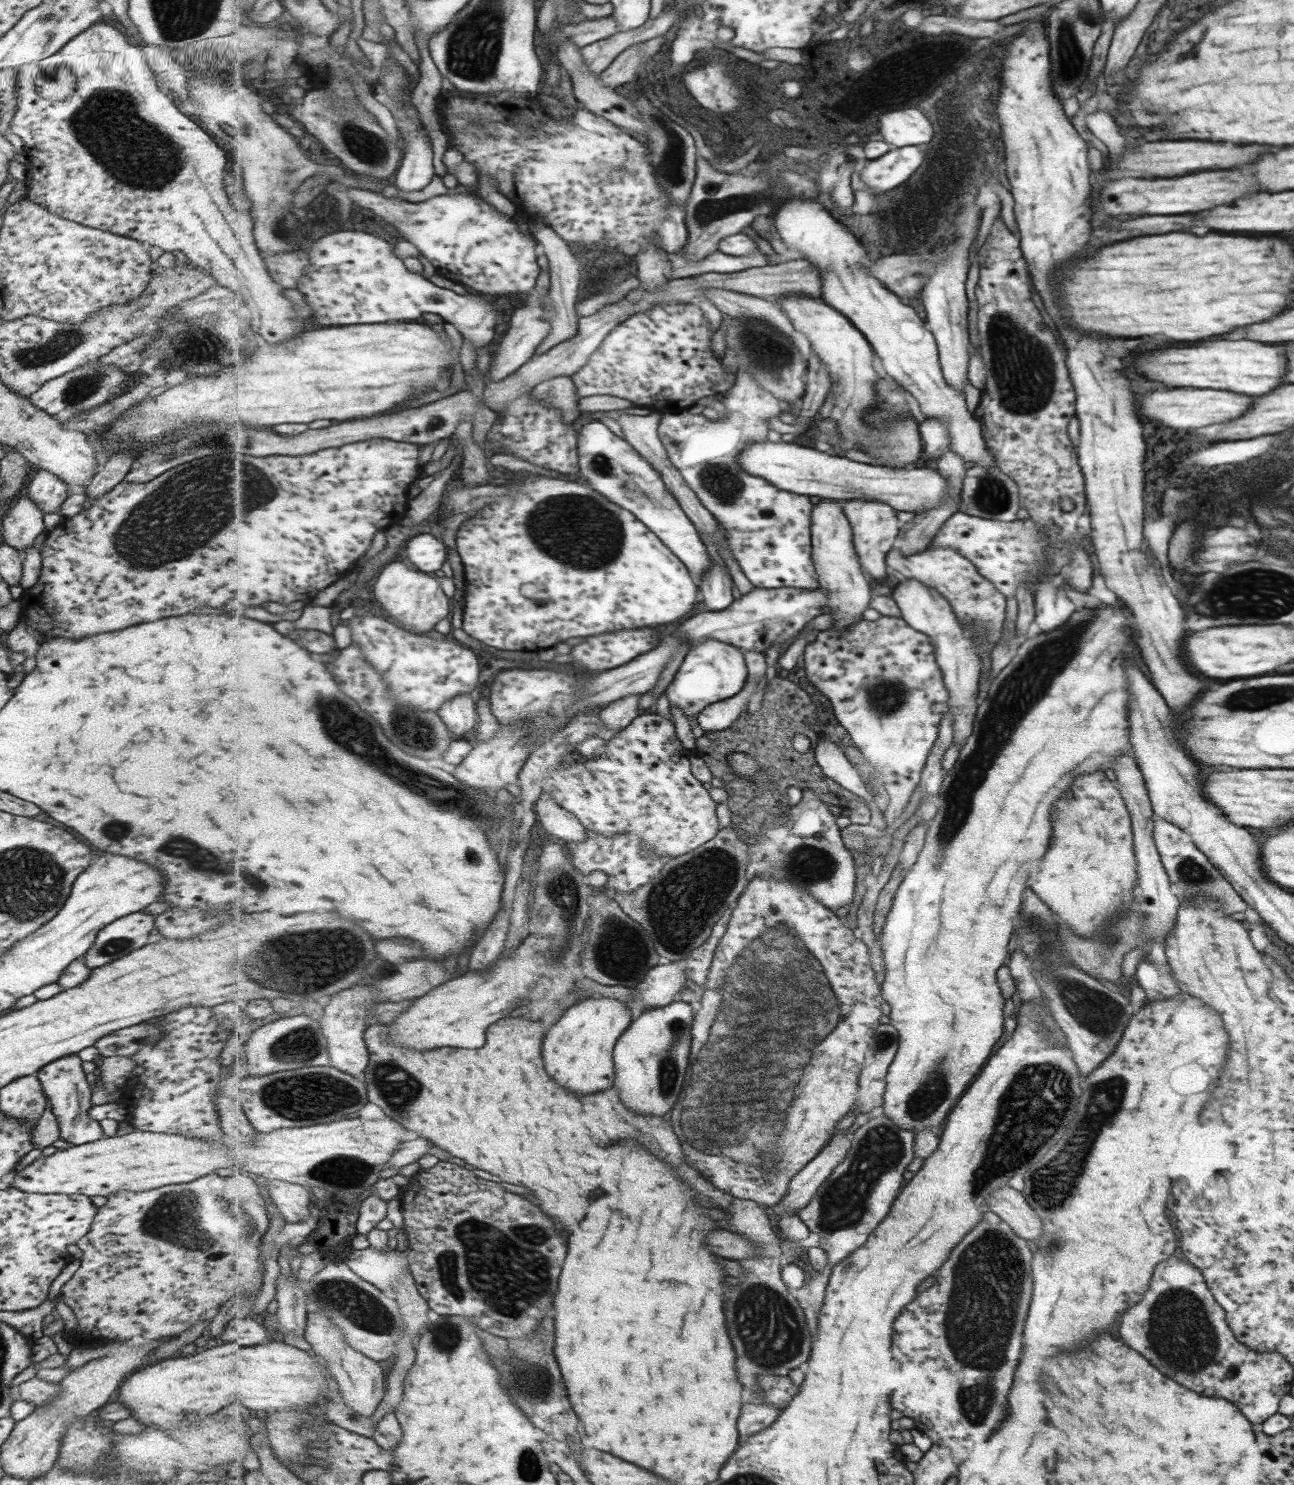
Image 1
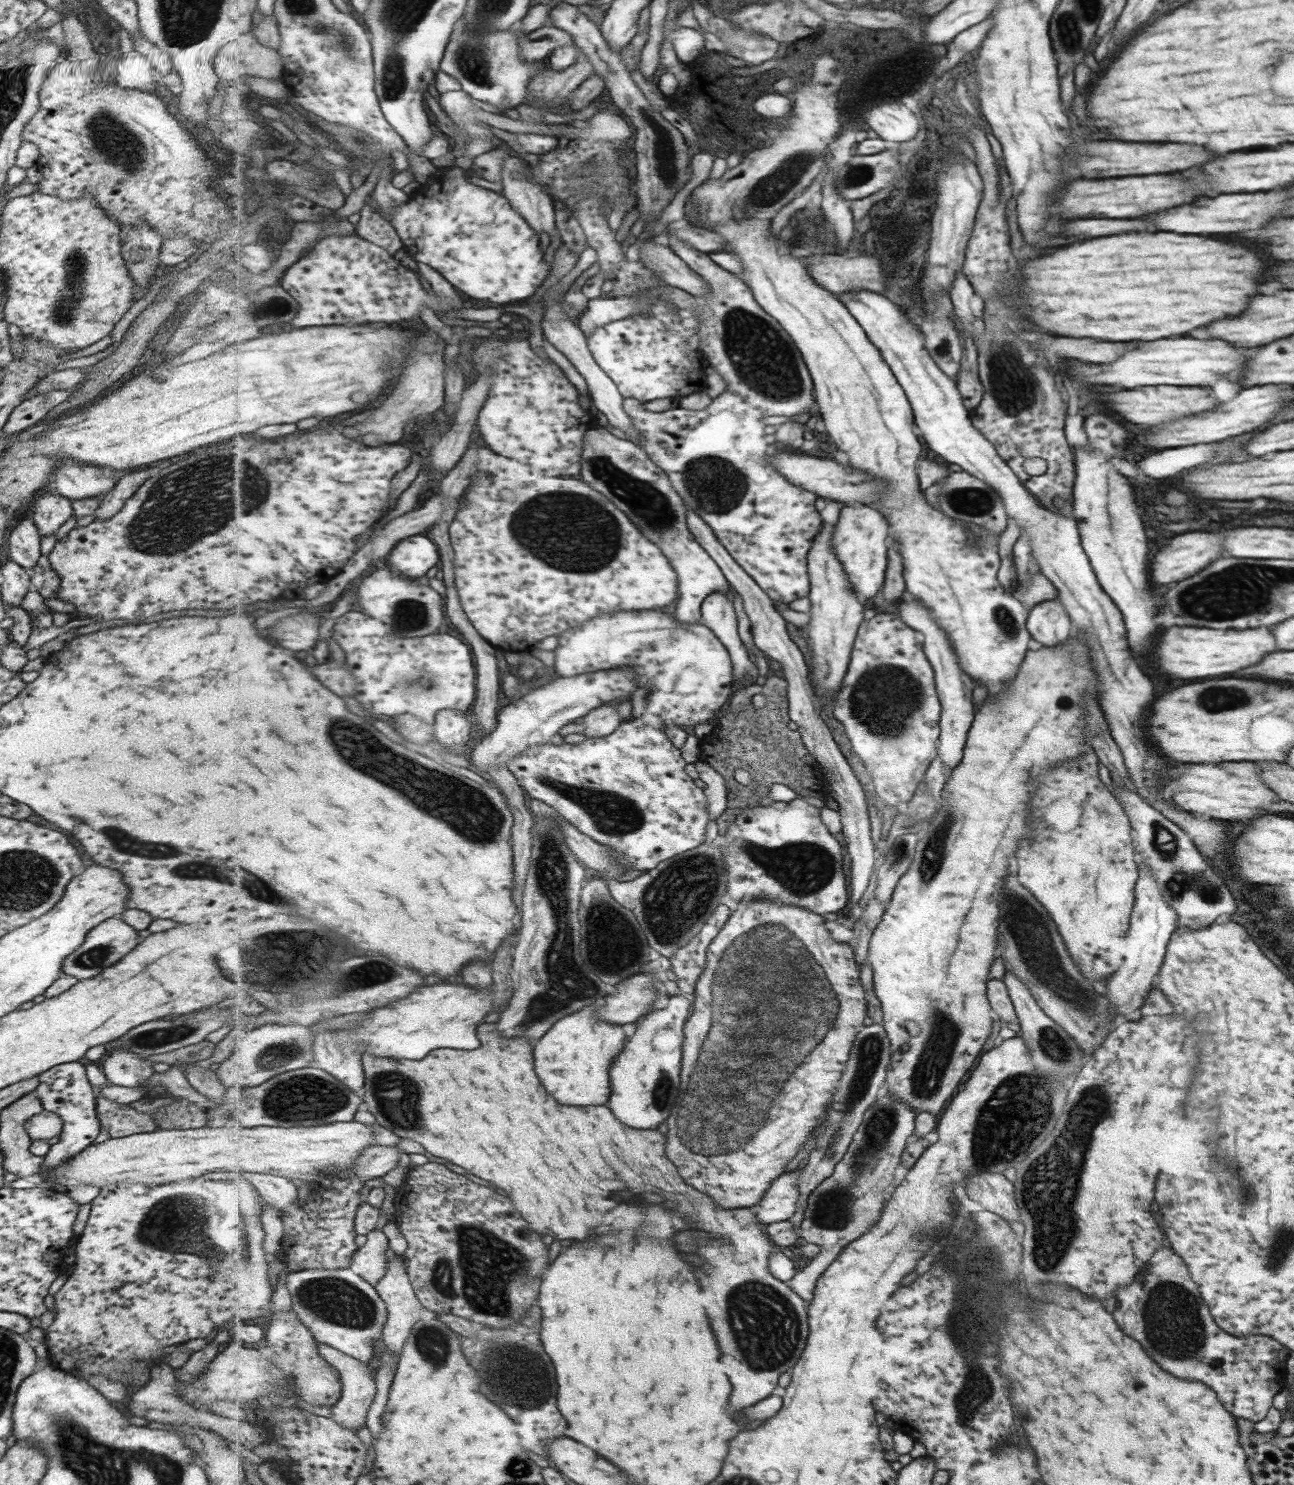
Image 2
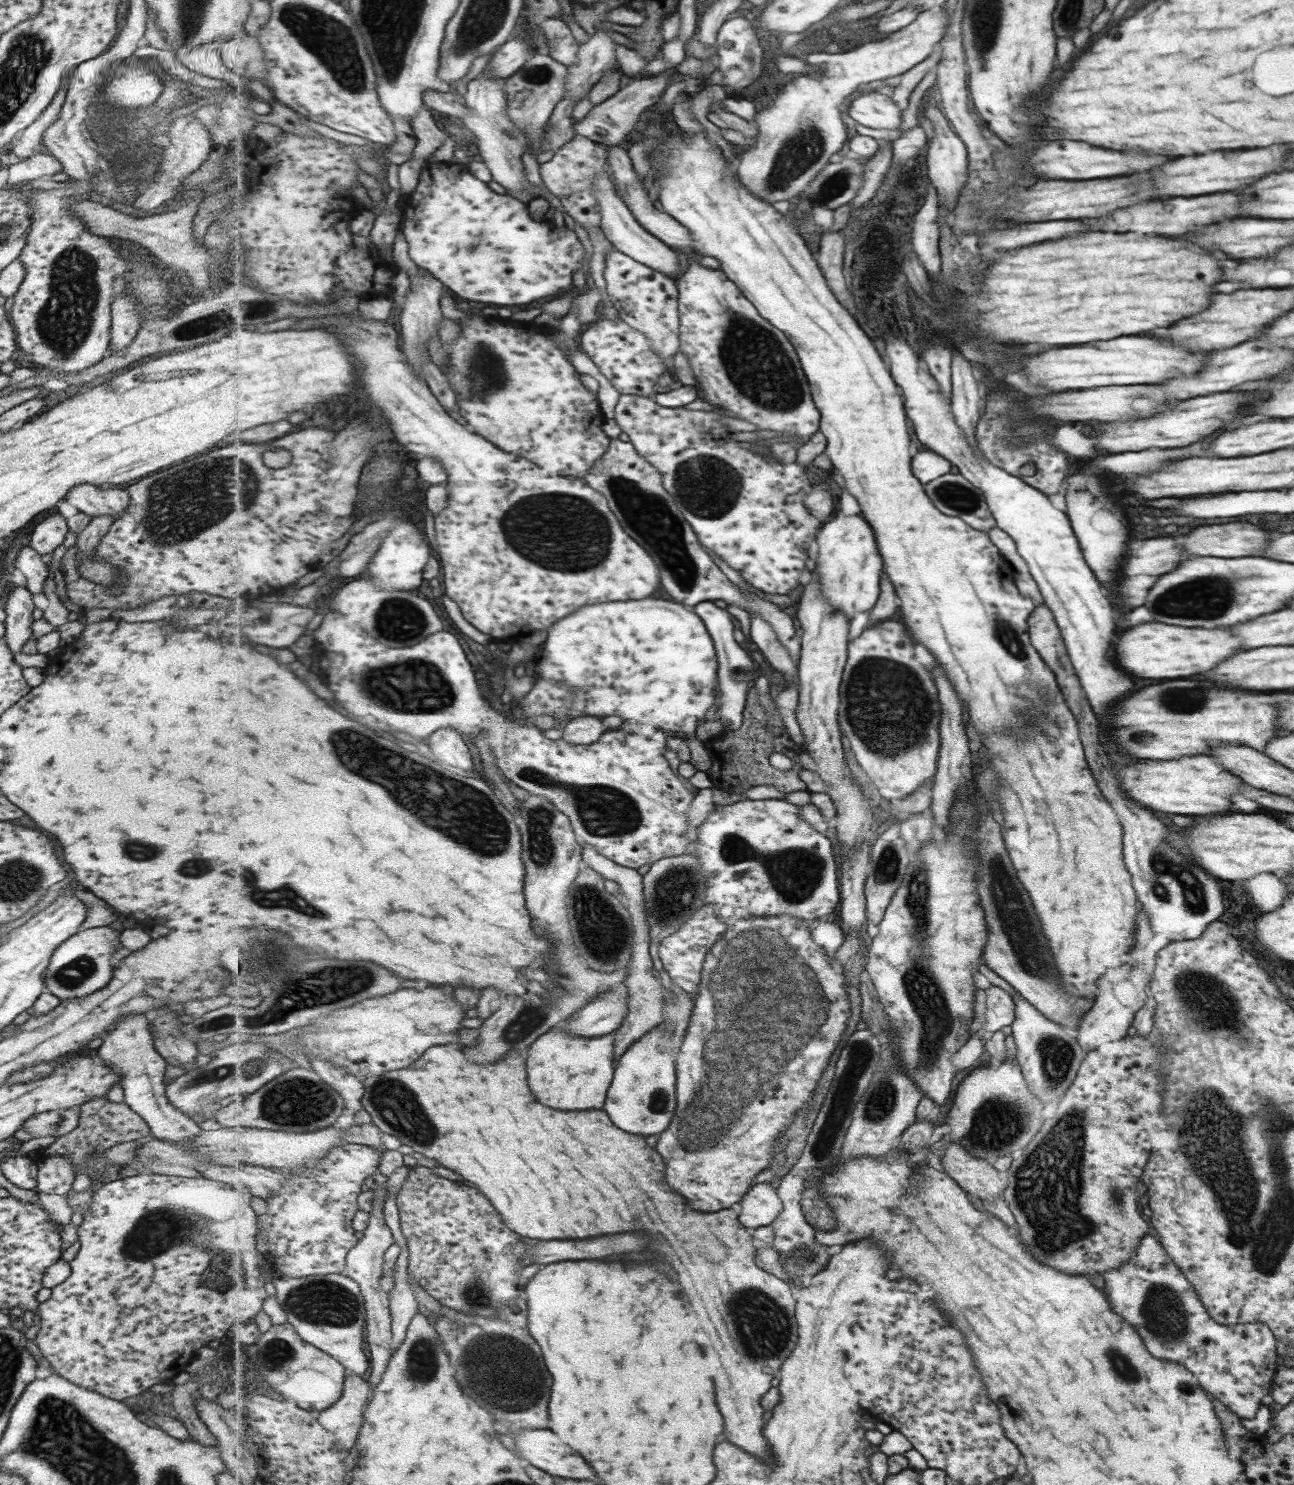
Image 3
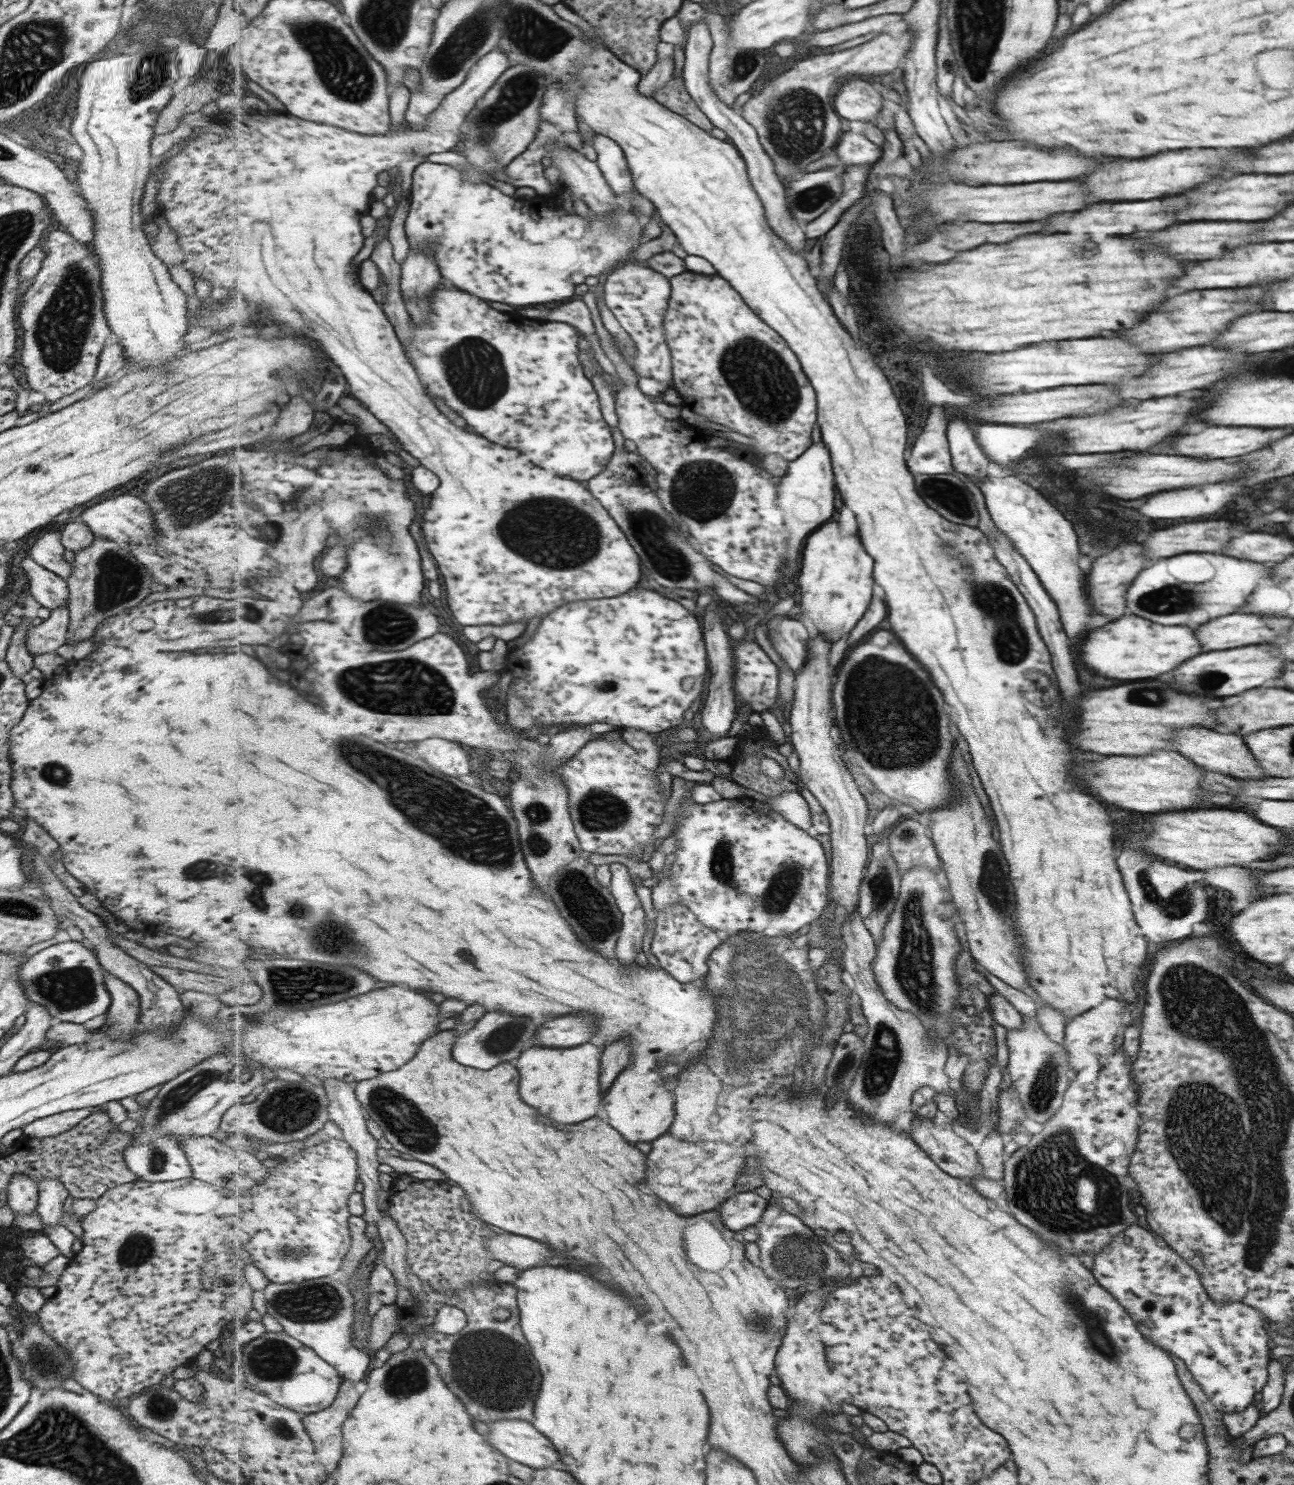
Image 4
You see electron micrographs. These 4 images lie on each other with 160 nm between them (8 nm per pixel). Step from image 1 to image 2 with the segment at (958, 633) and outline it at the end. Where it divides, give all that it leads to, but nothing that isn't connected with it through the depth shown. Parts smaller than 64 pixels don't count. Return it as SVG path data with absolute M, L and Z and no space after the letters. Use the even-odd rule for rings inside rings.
M909 600L909 602L899 602L898 615L901 620L908 624L909 628L917 629L922 635L924 644L924 655L927 657L929 664L932 664L935 672L935 690L939 696L941 704L941 722L939 722L939 746L937 746L937 757L941 759L944 768L945 780L951 774L953 767L957 767L963 758L964 748L967 746L967 730L973 720L973 706L971 706L971 677L960 667L956 659L956 653L948 641L948 636L944 629L937 626L935 619L927 612L927 608L919 600ZM969 708L971 708L971 720L969 720Z

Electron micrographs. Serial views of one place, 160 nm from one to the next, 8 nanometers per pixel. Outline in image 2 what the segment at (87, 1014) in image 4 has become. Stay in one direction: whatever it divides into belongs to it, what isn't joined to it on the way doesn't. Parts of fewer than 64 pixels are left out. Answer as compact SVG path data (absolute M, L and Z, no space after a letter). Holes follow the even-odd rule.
M119 916L104 920L87 932L84 941L75 952L65 957L62 972L77 980L94 977L103 968L115 964L117 960L131 952L133 947L137 946L138 941L138 931L121 921Z

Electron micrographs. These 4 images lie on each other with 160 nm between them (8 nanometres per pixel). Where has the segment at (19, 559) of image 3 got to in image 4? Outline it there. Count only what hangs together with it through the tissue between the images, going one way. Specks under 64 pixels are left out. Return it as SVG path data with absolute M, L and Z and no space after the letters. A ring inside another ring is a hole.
M29 556L22 559L20 567L27 578L29 594L40 606L49 610L66 606L68 588L65 580L53 572L45 570Z

